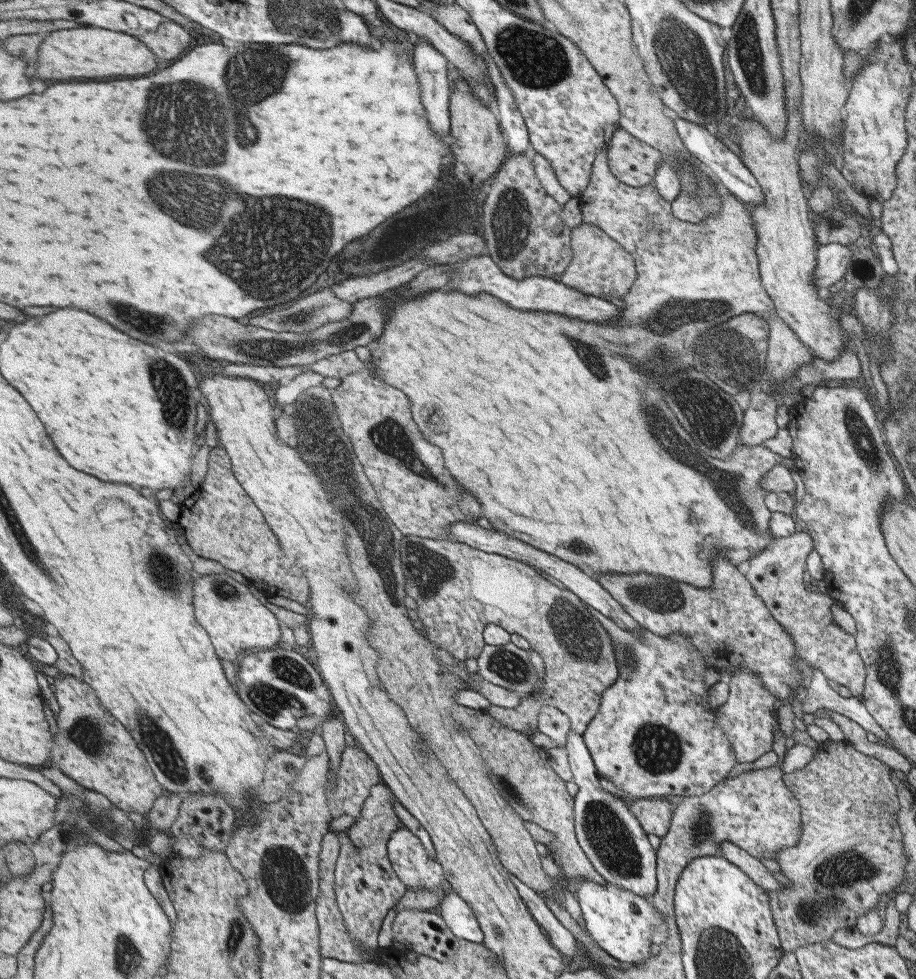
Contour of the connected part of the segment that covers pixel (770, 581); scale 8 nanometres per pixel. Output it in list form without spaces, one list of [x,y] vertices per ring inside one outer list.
[[[797,529],[789,536],[775,537],[759,554],[749,559],[742,568],[749,582],[771,617],[792,637],[799,664],[821,670],[825,679],[832,680],[859,698],[863,691],[865,664],[859,656],[853,636],[841,630],[832,620],[829,607],[835,599],[827,593],[810,592],[803,585],[805,560],[812,551],[809,532]]]

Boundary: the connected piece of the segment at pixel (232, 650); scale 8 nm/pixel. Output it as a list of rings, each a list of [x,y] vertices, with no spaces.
[[[229,574],[201,576],[193,582],[197,620],[213,636],[213,644],[217,646],[217,654],[221,654],[221,659],[236,664],[242,654],[251,649],[269,650],[282,646],[280,638],[281,628],[284,626],[267,606],[263,606],[259,598],[253,596],[253,592],[245,584],[237,582]]]

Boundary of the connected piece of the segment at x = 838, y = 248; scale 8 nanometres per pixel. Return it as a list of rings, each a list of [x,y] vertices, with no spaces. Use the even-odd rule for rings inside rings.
[[[838,243],[821,245],[817,249],[817,266],[813,282],[821,285],[825,291],[831,284],[840,280],[852,260],[852,253],[853,250],[849,249],[847,245]]]

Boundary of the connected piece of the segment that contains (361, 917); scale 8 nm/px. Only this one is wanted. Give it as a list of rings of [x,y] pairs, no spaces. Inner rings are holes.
[[[380,782],[372,786],[372,792],[369,793],[367,800],[361,806],[360,817],[356,819],[356,823],[348,829],[337,832],[341,841],[339,849],[339,859],[337,859],[337,867],[335,867],[335,896],[337,896],[337,906],[341,910],[345,928],[351,940],[357,940],[363,948],[367,950],[378,950],[377,934],[381,920],[383,920],[387,910],[403,897],[406,886],[397,878],[394,870],[390,866],[389,858],[387,858],[387,841],[389,835],[400,826],[400,821],[393,813],[393,805],[391,800],[394,796],[389,788]]]

